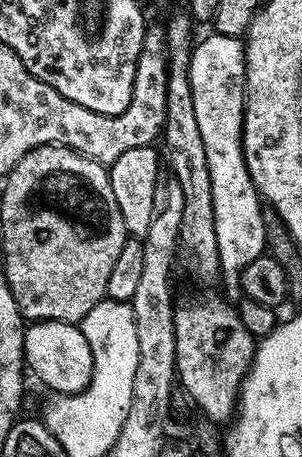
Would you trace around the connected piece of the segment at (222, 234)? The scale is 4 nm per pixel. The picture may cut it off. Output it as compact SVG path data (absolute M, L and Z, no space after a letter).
M209 32L202 42L200 39L194 45L192 52L191 100L195 100L195 120L199 123L199 136L203 136L203 152L207 152L220 273L237 280L251 260L259 260L266 253L261 215L263 199L247 172L243 152L245 44L241 38Z

